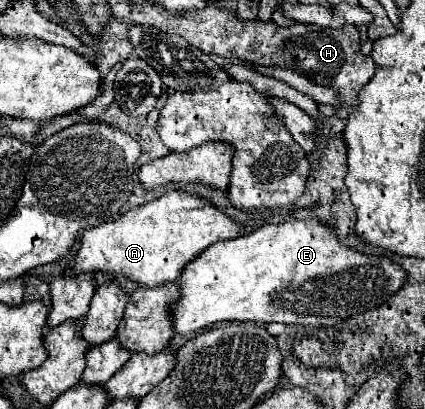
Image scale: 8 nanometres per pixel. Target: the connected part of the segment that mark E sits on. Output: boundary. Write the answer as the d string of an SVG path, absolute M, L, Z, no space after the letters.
M291 218L281 224L265 224L251 234L205 248L205 252L201 252L201 256L197 256L197 260L193 260L185 272L181 272L181 280L175 282L179 298L169 304L169 314L175 334L181 336L193 334L217 322L253 322L257 326L267 322L335 326L351 316L381 306L381 302L395 294L403 282L405 270L401 270L389 258L359 254L345 248L337 240L335 230L317 222L315 218Z

